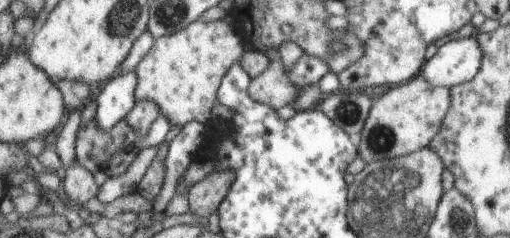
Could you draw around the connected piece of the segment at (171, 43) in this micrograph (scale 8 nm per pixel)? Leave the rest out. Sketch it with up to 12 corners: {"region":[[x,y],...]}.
{"region":[[222,20],[155,40],[137,99],[206,123],[244,49]]}

